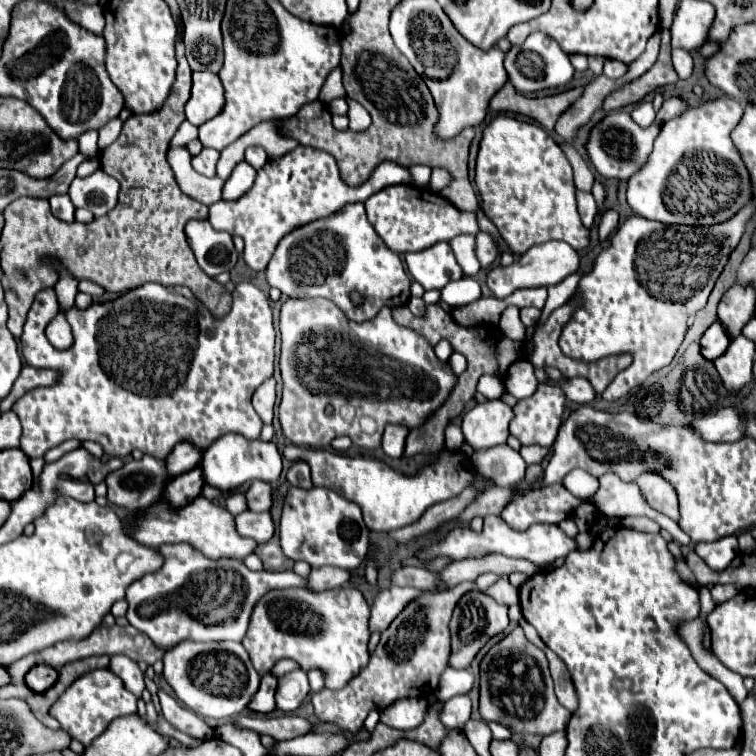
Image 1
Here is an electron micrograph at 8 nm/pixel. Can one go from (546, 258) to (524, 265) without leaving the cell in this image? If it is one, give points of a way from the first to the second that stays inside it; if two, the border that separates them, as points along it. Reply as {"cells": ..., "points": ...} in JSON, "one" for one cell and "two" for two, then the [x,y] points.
{"cells":"one","points":[[535,266]]}

